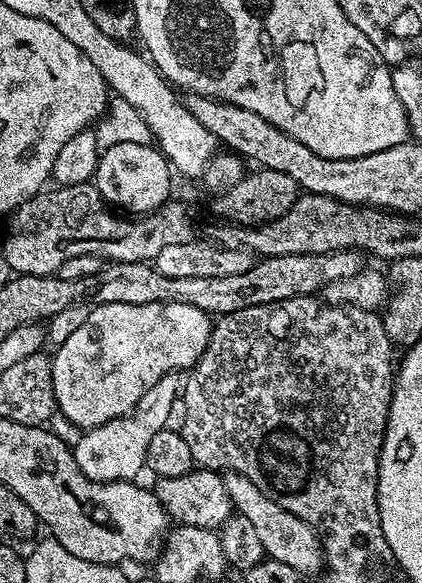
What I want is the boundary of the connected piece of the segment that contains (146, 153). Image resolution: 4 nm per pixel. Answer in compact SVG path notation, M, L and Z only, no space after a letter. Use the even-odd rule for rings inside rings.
M122 142L113 144L113 148L100 153L93 185L98 188L99 195L112 207L137 215L147 214L168 201L169 194L159 190L159 186L169 185L171 178L173 179L173 171L167 159L154 145Z

